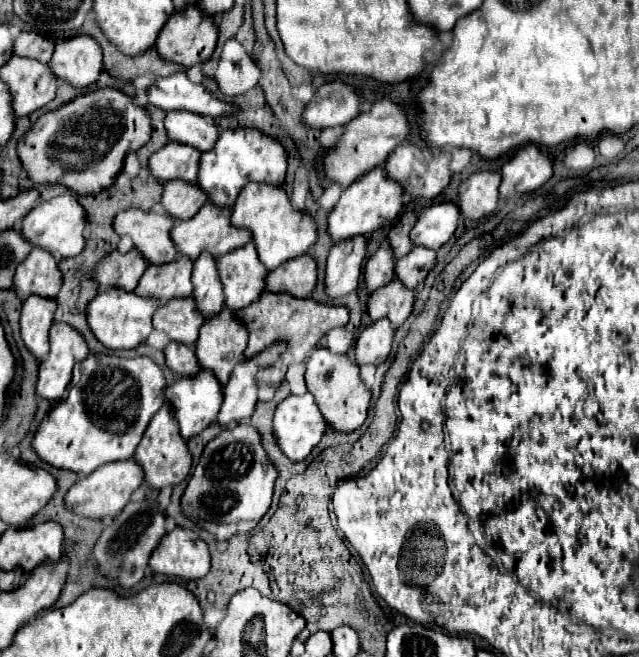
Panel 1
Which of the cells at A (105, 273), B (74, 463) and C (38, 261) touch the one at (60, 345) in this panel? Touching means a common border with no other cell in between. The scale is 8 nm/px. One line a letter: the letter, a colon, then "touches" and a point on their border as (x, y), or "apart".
A: apart
B: touches (71, 378)
C: apart

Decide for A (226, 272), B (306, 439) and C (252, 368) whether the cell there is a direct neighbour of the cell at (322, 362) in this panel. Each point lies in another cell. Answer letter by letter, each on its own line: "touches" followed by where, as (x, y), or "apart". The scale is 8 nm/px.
A: apart
B: touches (318, 407)
C: apart

